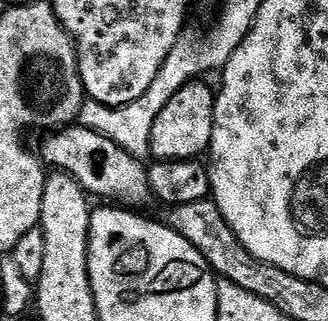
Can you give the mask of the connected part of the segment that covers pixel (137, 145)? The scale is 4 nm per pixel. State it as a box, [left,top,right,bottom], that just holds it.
[80,39,204,160]

